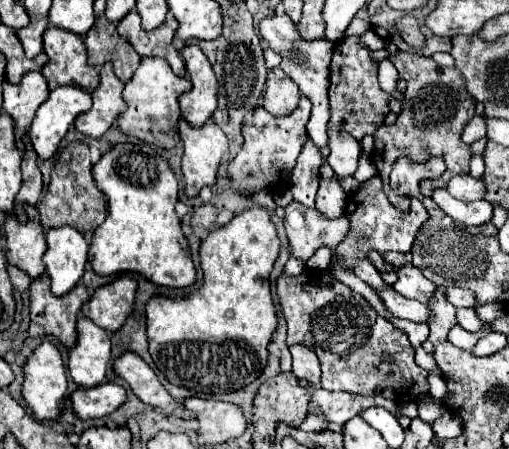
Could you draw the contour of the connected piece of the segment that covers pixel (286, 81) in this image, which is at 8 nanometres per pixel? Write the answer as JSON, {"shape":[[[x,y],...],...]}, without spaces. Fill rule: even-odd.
{"shape":[[[280,68],[270,70],[264,90],[264,108],[274,116],[284,116],[296,108],[298,100],[300,90],[296,88],[296,82],[292,82]]]}

